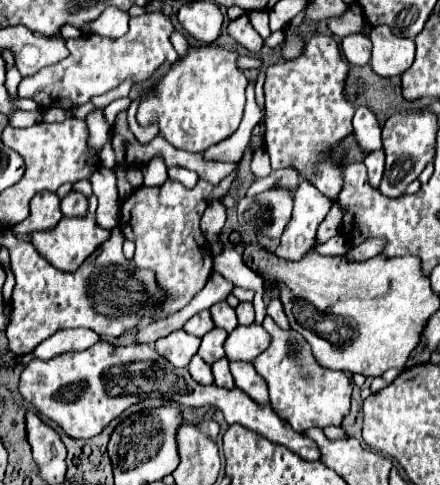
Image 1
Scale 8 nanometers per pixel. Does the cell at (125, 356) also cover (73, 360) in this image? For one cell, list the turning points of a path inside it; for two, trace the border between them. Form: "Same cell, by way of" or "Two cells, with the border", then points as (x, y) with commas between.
Same cell, by way of (99, 366)

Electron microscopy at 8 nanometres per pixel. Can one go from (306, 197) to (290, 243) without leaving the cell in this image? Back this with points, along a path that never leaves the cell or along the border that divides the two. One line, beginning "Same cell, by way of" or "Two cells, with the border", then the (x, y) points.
Same cell, by way of (301, 220)

